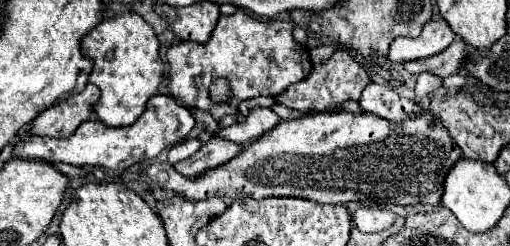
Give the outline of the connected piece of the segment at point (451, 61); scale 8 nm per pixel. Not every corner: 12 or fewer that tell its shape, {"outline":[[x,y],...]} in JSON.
{"outline":[[465,40],[441,54],[407,62],[407,72],[457,74],[467,58]]}

